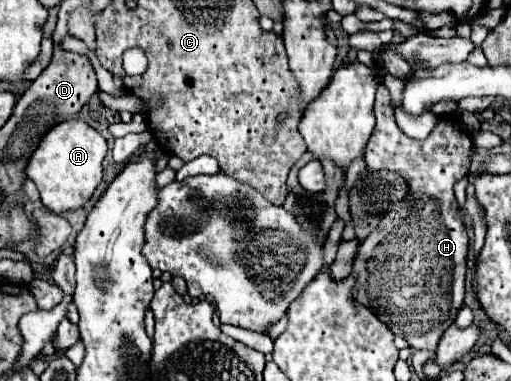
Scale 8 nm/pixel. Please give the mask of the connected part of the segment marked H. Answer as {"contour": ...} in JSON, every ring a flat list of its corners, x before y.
{"contour":[[379,83,377,87,377,101,375,101,375,115,377,125,369,137,365,147,365,161,371,169,389,169,397,171,409,185,409,195,405,197,407,205,393,207,377,225,373,233,361,243,353,275,357,277,355,283,355,299,367,307,371,307,379,319,395,333,407,339,413,349,427,349,435,353,437,341,441,333,455,321,459,309,463,307,465,297,465,273,467,273,467,253,469,253,469,235,463,223,463,215,459,211,457,199,453,195,453,185,463,179,465,171,463,165,469,159,469,151,473,147,471,135,461,123,451,115,439,115,437,127,425,141,417,141,407,137,395,123,393,123,393,107,389,89]]}

